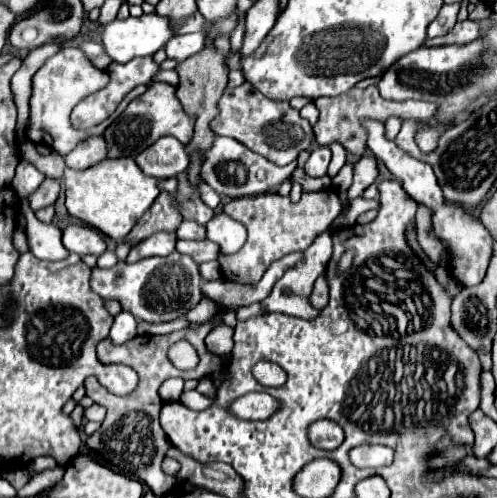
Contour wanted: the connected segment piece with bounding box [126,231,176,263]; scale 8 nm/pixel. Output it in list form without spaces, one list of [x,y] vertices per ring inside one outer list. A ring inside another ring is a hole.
[[[158,231],[156,235],[150,235],[148,239],[136,243],[130,253],[128,253],[128,263],[140,261],[144,257],[154,257],[154,255],[170,255],[174,251],[176,245],[176,235],[174,233],[166,233],[166,231]]]

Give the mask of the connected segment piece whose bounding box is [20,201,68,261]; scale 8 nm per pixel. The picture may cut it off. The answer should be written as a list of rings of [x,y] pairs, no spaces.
[[[26,201],[20,205],[26,217],[26,235],[30,243],[30,251],[44,261],[60,261],[68,257],[68,251],[62,245],[62,231],[56,225],[42,223],[34,217],[34,211],[28,207]]]

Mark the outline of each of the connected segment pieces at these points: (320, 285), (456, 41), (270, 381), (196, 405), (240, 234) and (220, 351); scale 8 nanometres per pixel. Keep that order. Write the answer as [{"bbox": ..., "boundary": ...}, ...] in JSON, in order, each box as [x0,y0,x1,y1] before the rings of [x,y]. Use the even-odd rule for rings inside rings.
[{"bbox":[312,275,328,309],"boundary":[[[320,275],[314,283],[314,291],[312,291],[312,305],[322,309],[328,303],[328,283],[324,279],[324,275]]]},{"bbox":[426,19,480,47],"boundary":[[[466,19],[462,23],[456,23],[456,27],[448,35],[426,39],[426,45],[428,47],[434,47],[434,45],[466,45],[466,43],[476,41],[478,37],[480,37],[480,25]]]},{"bbox":[252,361,284,387],"boundary":[[[258,361],[252,367],[252,375],[256,377],[258,383],[262,383],[264,387],[282,387],[284,385],[284,369],[276,363],[268,363],[268,361]]]},{"bbox":[180,391,214,411],"boundary":[[[184,391],[182,397],[180,397],[180,403],[184,403],[188,409],[196,409],[196,411],[202,411],[202,409],[208,409],[214,405],[214,397],[208,397],[208,395],[202,395],[198,391]]]},{"bbox":[206,213,246,255],"boundary":[[[218,213],[208,221],[206,237],[220,245],[220,255],[236,253],[246,243],[246,231],[242,223],[230,219],[226,213]]]},{"bbox":[206,323,234,357],"boundary":[[[224,323],[220,327],[214,327],[206,337],[208,351],[216,357],[228,355],[232,351],[232,333],[234,333],[234,329],[224,325]]]}]

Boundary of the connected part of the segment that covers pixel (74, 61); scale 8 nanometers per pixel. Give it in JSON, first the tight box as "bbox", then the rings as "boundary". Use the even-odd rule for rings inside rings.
{"bbox":[26,49,146,155],"boundary":[[[62,49],[56,55],[52,55],[34,75],[34,85],[32,85],[32,97],[30,97],[30,127],[26,131],[28,139],[32,139],[34,143],[44,143],[50,145],[50,148],[56,149],[60,155],[70,153],[82,139],[92,137],[92,135],[102,135],[104,129],[126,109],[126,105],[136,99],[138,95],[142,95],[146,91],[146,85],[138,85],[134,87],[118,105],[118,109],[114,111],[114,115],[110,115],[104,123],[90,127],[86,131],[78,131],[76,127],[72,127],[70,123],[70,113],[76,107],[76,103],[80,103],[86,95],[100,91],[104,85],[108,85],[108,73],[96,69],[80,49]]]}

